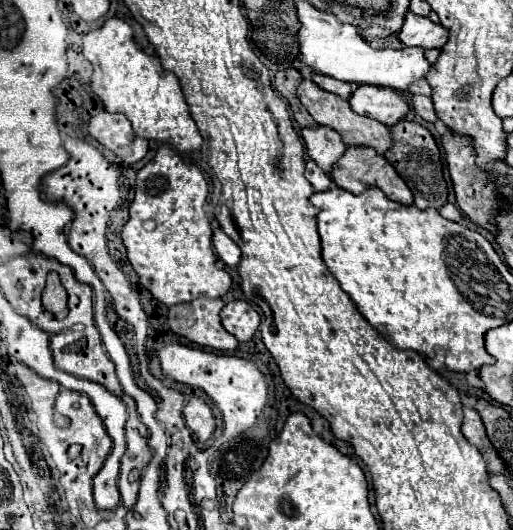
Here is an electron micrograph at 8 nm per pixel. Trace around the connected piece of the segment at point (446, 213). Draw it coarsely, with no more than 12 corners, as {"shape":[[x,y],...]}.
{"shape":[[445,204],[439,214],[447,220],[461,222],[463,214],[457,206]]}

